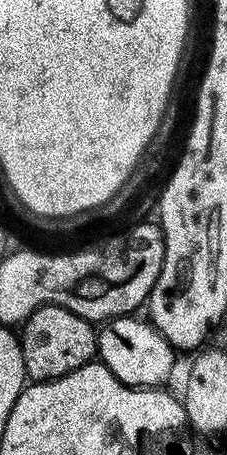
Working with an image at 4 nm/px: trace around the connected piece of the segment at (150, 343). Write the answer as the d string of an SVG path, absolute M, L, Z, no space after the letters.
M130 314L104 321L97 328L97 356L100 363L105 364L115 378L119 378L119 382L132 388L161 388L168 385L165 383L173 372L175 349L154 324L139 317Z

